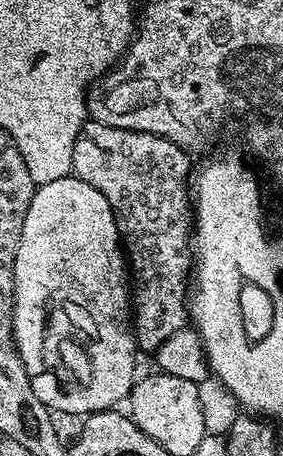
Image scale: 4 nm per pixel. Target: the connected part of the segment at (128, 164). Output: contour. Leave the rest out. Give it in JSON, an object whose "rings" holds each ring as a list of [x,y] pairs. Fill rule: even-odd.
{"rings":[[[89,119],[82,126],[78,138],[74,142],[74,158],[72,159],[72,171],[82,182],[90,182],[94,190],[100,191],[106,202],[110,202],[110,210],[116,219],[116,225],[120,231],[122,247],[126,253],[127,263],[130,265],[130,299],[134,309],[134,335],[136,337],[136,347],[141,353],[155,353],[157,348],[166,342],[172,334],[182,330],[190,320],[190,273],[194,268],[194,200],[190,195],[190,173],[193,171],[192,164],[188,161],[189,153],[180,148],[174,142],[162,138],[158,134],[146,134],[138,130],[122,130],[114,126],[106,126],[102,122]]]}

